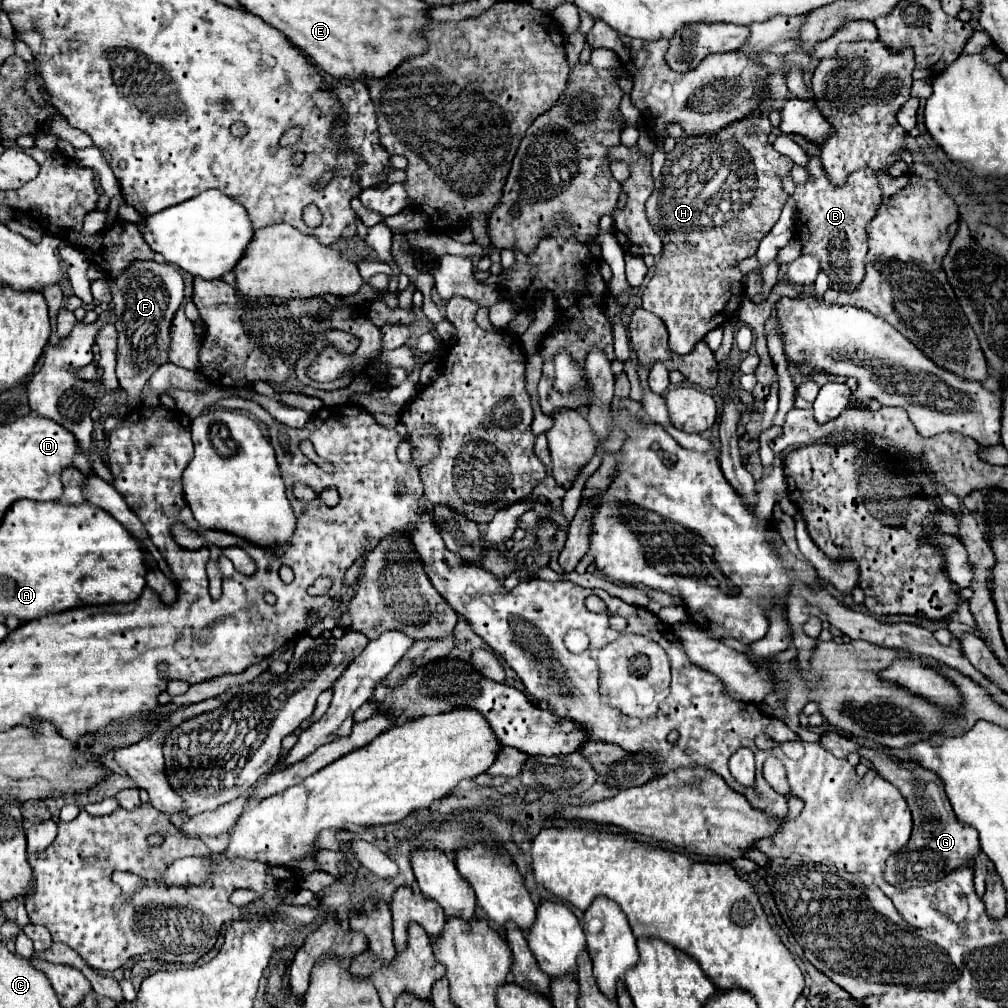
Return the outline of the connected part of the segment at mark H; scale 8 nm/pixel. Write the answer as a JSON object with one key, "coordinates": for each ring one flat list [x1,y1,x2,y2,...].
{"coordinates":[[734,124,726,126,724,130,716,132,716,134,702,134,702,136,690,136,690,138,684,138,676,144,676,148,666,156,666,162,662,166,662,176,656,180,656,186,654,186,654,192,652,196,648,198,646,202,646,212,648,212,648,220,650,224,654,226,654,230,660,234,662,242,664,242,664,248,662,248,662,254,660,254,660,260,654,264,654,270,652,270,652,278,650,282,646,284,644,292,642,292,642,308,660,316,670,332,670,348,672,352,676,354,688,354,692,352,692,348,714,328,726,324,728,320,732,320,744,300,744,290,742,290,742,280,740,280,740,270,734,268,734,262,736,260,742,260,742,258,748,258,748,256,754,256,756,250,758,250,758,244,760,240,772,230,772,226,778,222,780,218,780,212,782,208,786,206,788,202,788,194,782,190,780,186,780,178,784,174,788,174,794,166,794,160,790,156,784,156,780,152,774,150,774,146,766,140,766,136,770,134,770,128,754,128,752,134,742,134,742,128,738,126,738,132,734,132]]}

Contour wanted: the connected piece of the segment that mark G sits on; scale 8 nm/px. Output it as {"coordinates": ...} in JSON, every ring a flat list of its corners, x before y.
{"coordinates":[[824,732,820,746,838,758,846,758,850,752,858,752,862,758,870,760,872,766,880,772,880,776,884,776,890,784,894,784,900,790,900,794,906,798,914,818,914,830,912,830,910,842,902,850,898,850,894,856,890,856,886,862,884,874,890,884,896,884,898,888,906,890,910,886,936,882,960,866,968,866,968,868,976,866,976,856,982,854,982,848,978,844,978,832,956,820,954,810,950,808,950,802,944,794,942,780,936,774,932,774,930,770,918,768,918,764,912,764,906,760,896,762,884,752,860,748,856,742,846,740,846,736,838,732]]}

